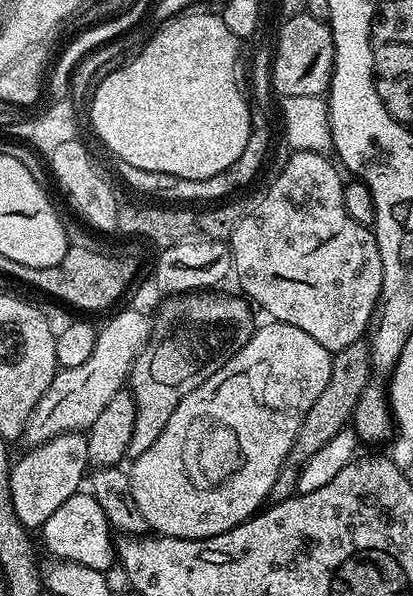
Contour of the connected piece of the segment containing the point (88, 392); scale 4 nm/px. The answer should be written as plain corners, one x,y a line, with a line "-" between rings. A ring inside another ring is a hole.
124,310
116,314
103,327
96,331
94,352
78,368
57,369
50,388
38,400
34,412
30,412
30,420
26,420
26,428
22,439
25,447
41,446
59,434
87,431
89,426
98,420
102,408
114,396
114,392
125,389
128,375
132,372
140,351
149,345
152,334
152,322
140,310

